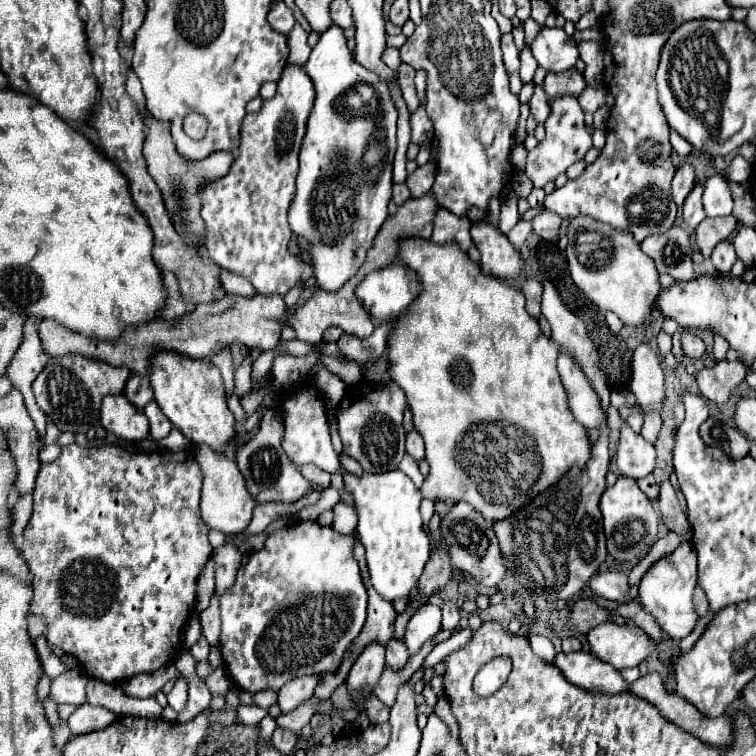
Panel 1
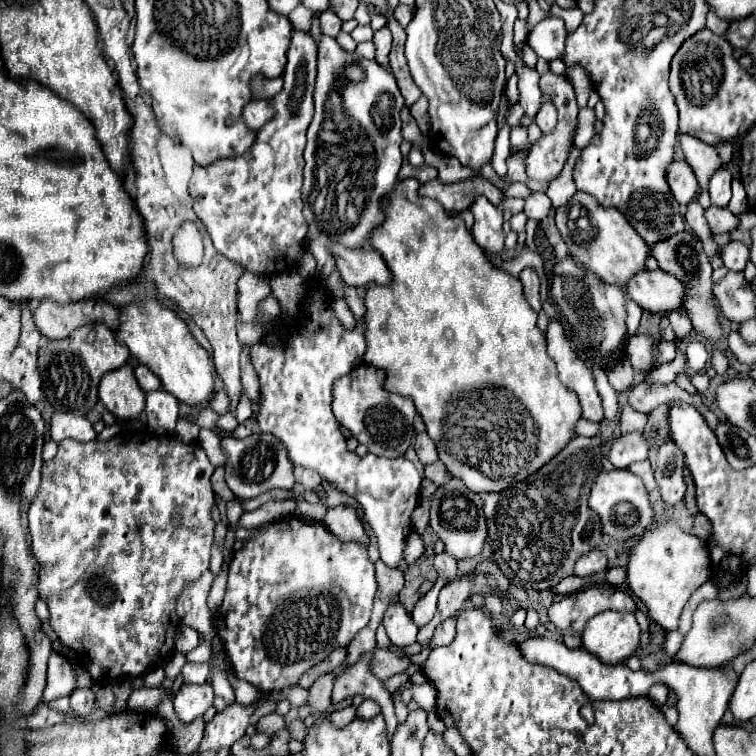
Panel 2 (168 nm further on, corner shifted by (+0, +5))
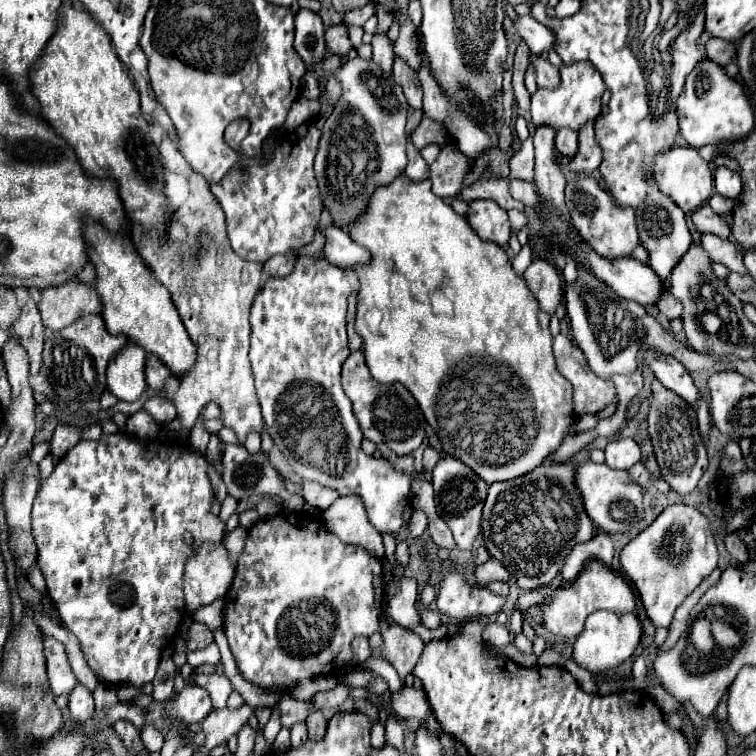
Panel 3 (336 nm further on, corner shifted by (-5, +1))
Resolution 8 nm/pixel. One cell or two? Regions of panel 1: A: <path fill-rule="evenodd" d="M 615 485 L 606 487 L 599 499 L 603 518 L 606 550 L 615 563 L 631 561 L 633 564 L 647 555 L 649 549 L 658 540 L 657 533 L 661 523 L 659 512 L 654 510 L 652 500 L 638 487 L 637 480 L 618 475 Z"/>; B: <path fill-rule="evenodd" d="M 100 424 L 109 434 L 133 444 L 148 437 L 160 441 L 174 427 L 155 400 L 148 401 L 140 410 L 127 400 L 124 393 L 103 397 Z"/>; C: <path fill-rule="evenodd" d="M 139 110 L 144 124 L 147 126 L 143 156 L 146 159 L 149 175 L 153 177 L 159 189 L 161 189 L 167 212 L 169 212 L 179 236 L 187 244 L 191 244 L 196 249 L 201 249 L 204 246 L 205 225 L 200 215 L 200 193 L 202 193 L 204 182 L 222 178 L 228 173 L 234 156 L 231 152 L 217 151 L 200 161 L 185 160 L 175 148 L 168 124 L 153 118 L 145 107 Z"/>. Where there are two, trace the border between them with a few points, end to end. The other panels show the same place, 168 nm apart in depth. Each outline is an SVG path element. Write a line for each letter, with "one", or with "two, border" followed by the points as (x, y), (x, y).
A: one
B: two, border (143, 410), (142, 412), (146, 417), (149, 428), (149, 436)
C: one

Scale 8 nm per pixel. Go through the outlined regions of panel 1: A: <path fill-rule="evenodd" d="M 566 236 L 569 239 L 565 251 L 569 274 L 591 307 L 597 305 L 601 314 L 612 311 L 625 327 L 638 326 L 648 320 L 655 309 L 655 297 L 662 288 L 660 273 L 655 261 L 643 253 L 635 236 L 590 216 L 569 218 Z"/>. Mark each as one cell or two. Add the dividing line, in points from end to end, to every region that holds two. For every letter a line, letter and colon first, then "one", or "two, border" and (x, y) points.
A: one

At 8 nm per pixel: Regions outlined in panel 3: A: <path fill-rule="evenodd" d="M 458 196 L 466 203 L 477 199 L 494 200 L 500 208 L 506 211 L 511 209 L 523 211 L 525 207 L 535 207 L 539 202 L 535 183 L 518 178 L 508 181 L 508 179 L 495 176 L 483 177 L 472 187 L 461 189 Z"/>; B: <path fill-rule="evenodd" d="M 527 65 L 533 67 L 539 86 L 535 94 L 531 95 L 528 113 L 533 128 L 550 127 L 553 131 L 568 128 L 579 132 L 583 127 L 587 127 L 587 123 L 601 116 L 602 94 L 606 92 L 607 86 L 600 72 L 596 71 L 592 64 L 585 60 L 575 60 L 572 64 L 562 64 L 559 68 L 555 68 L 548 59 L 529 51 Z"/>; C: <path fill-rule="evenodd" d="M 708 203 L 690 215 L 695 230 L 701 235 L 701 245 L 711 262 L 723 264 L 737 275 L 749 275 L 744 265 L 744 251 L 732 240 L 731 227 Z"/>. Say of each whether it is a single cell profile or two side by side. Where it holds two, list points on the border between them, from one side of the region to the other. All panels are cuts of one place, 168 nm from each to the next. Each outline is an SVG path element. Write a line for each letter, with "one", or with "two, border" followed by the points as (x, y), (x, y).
A: two, border (509, 181), (507, 183), (508, 191), (525, 206)
B: two, border (559, 68), (559, 82), (554, 87), (539, 89)
C: two, border (702, 235), (704, 233), (711, 233), (724, 239), (731, 238)

